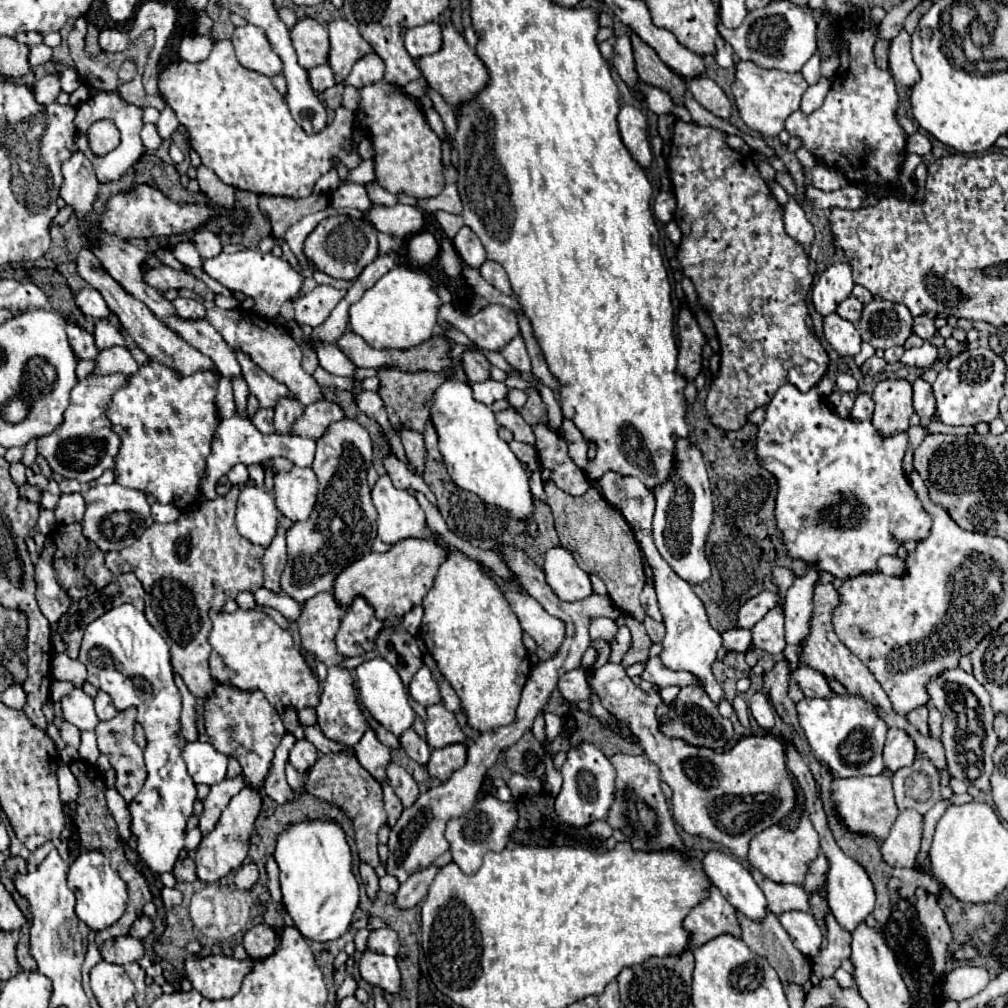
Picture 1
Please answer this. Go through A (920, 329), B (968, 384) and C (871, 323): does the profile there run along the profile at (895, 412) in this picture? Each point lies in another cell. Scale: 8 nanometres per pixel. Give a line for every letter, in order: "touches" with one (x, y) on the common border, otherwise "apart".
A: apart
B: apart
C: apart

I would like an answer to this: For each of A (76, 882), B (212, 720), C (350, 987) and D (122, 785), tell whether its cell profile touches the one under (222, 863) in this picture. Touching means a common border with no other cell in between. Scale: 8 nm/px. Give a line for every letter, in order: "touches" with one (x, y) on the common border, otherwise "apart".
A: apart
B: touches (253, 785)
C: apart
D: apart

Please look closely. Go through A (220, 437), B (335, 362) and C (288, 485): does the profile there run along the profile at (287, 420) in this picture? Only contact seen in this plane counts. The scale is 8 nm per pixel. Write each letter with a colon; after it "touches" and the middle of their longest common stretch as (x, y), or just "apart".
A: touches (283, 434)
B: apart
C: apart

